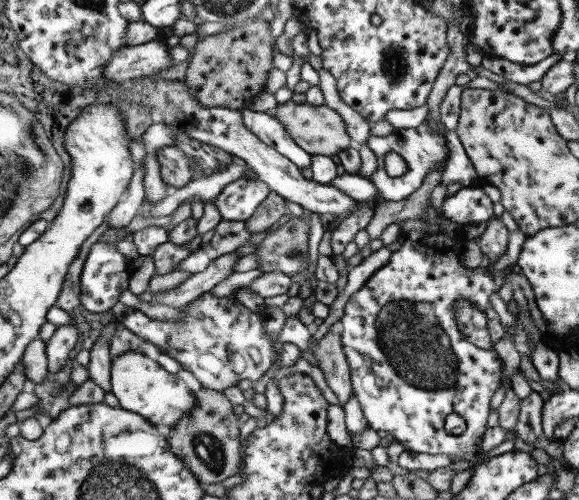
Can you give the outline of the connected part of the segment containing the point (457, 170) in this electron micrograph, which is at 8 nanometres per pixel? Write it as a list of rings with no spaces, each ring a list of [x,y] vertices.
[[[447,130],[446,142],[448,145],[448,160],[442,173],[442,186],[460,184],[462,187],[470,187],[479,182],[478,173],[474,164],[470,161],[468,153],[458,138],[455,130]]]

